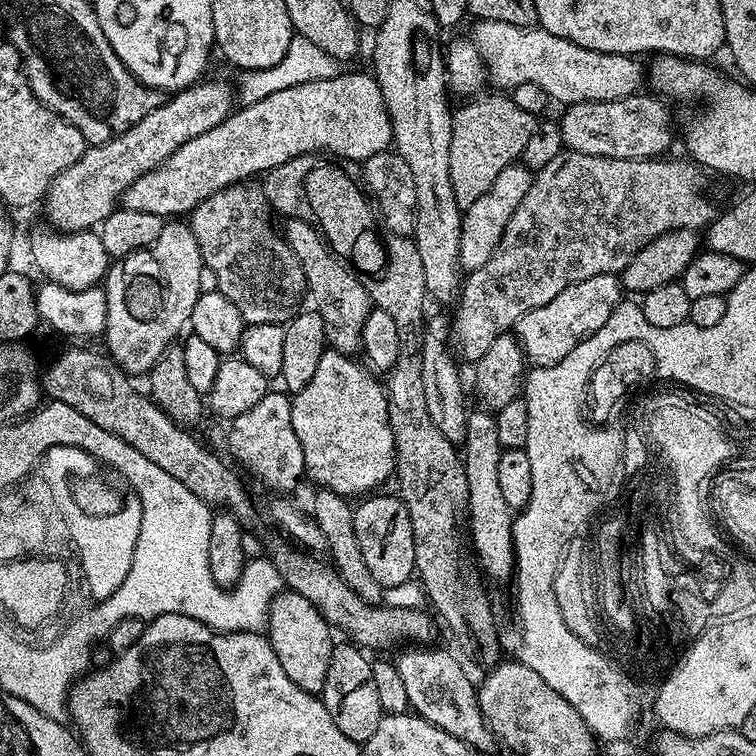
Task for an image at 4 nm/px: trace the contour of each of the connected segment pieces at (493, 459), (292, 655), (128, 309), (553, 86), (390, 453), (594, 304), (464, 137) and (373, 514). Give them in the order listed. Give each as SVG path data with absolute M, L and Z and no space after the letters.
M469 411L466 422L466 438L462 445L462 459L466 486L468 487L468 507L466 509L466 528L472 531L472 548L480 559L480 564L492 580L513 579L516 571L512 522L514 510L506 506L502 495L502 485L498 482L498 458L501 454L498 442L496 417L491 411Z
M281 590L272 599L266 625L268 641L272 643L282 670L290 677L290 682L304 692L323 693L326 686L326 670L330 670L330 654L334 647L333 629L322 618L322 614L302 594L291 590Z
M184 222L165 223L162 234L158 234L150 249L164 288L149 296L139 296L136 293L136 272L128 262L113 263L102 281L106 294L106 326L102 340L108 343L107 355L123 372L148 373L158 358L162 358L168 345L189 327L194 302L198 302L201 293L199 282L204 260L200 257L198 242L191 227L187 223L180 223Z
M476 20L473 23L470 39L472 45L484 63L484 70L489 81L497 84L497 89L510 90L514 86L522 86L522 82L534 82L534 86L542 86L546 90L549 101L560 103L560 106L581 104L582 102L610 102L621 100L627 96L637 95L641 91L640 83L646 80L646 72L640 68L640 60L622 54L606 54L598 50L586 50L586 46L578 46L566 38L558 38L558 34L550 34L546 29L533 26L510 26L510 22L490 22Z
M326 350L314 378L291 397L294 434L302 442L307 479L345 498L375 493L379 484L393 479L396 470L388 393L385 385L381 381L379 384L361 361L360 364L351 355Z
M595 276L566 286L566 290L562 290L562 294L554 294L546 306L538 306L522 314L515 326L514 335L520 341L527 363L532 368L549 368L562 362L562 358L566 358L574 346L606 326L606 318L614 314L621 302L621 281L616 276Z
M477 95L469 99L461 108L452 113L452 133L450 134L450 182L454 182L454 202L463 210L472 205L490 186L494 178L506 170L506 166L519 161L522 150L530 134L534 134L537 117L521 110L511 95Z
M372 494L361 499L353 507L354 534L366 561L366 567L383 588L401 586L411 581L416 571L414 562L414 530L410 526L410 514L399 495Z

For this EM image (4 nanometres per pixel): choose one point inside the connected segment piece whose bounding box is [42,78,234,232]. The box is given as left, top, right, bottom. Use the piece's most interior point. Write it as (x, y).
(79, 200)

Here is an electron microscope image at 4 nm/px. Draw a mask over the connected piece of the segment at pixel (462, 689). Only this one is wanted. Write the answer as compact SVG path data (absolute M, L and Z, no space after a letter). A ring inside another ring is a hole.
M412 646L409 652L404 652L400 657L394 660L398 674L402 674L402 683L406 686L406 698L408 699L408 707L413 713L422 718L426 718L426 722L430 722L434 726L438 726L442 730L446 730L446 734L454 734L454 738L464 740L472 748L477 748L481 754L488 754L494 745L494 737L492 731L484 724L482 712L478 706L478 698L476 697L478 688L468 677L468 672L451 656L448 652L443 652L437 646Z

